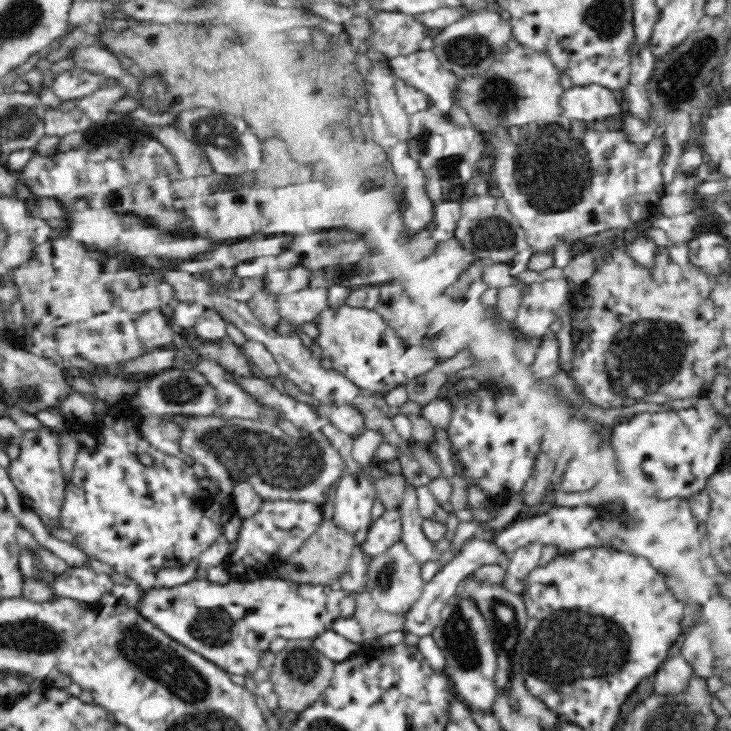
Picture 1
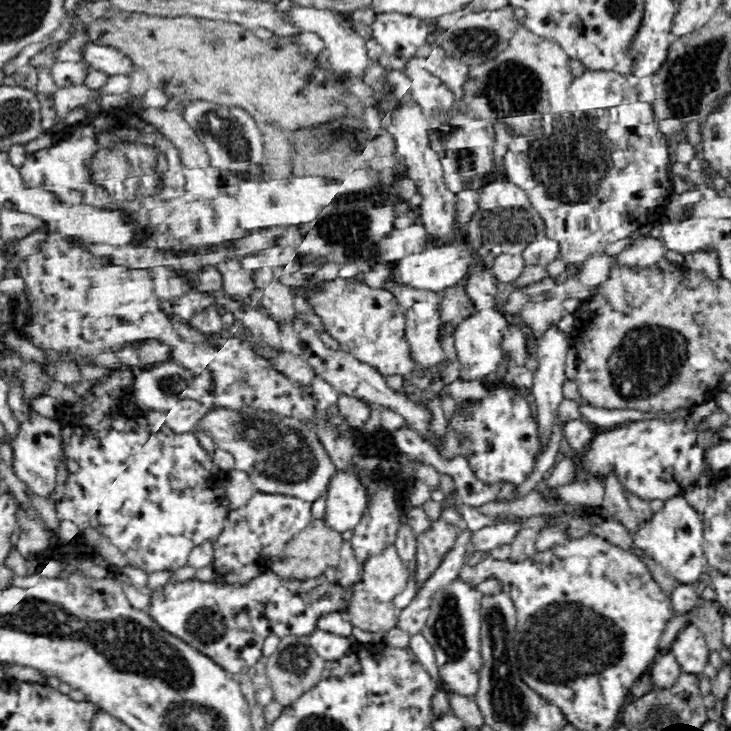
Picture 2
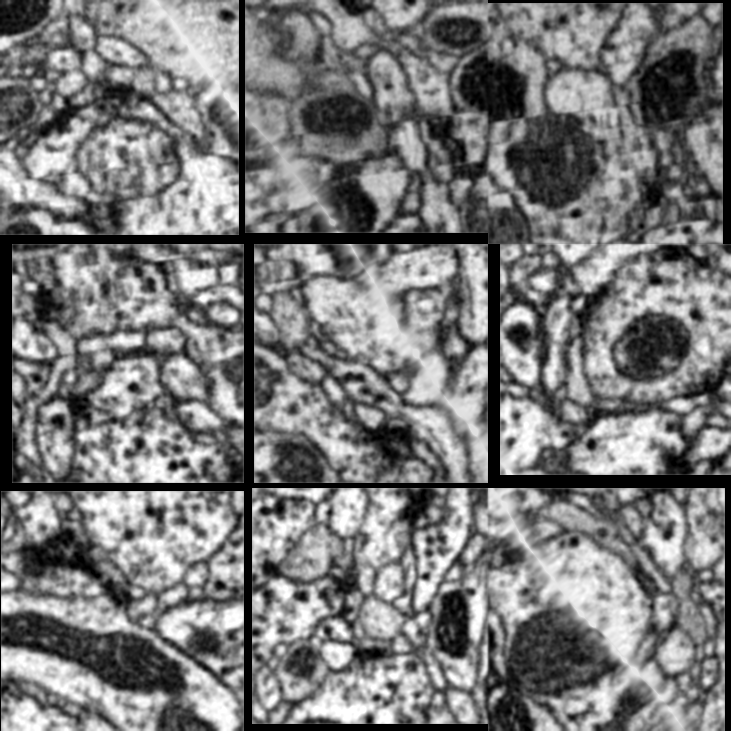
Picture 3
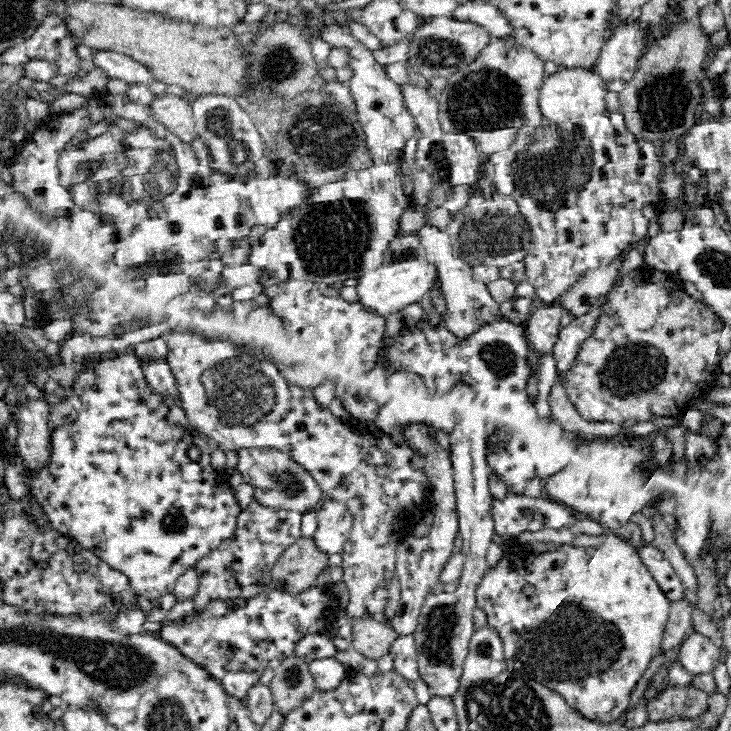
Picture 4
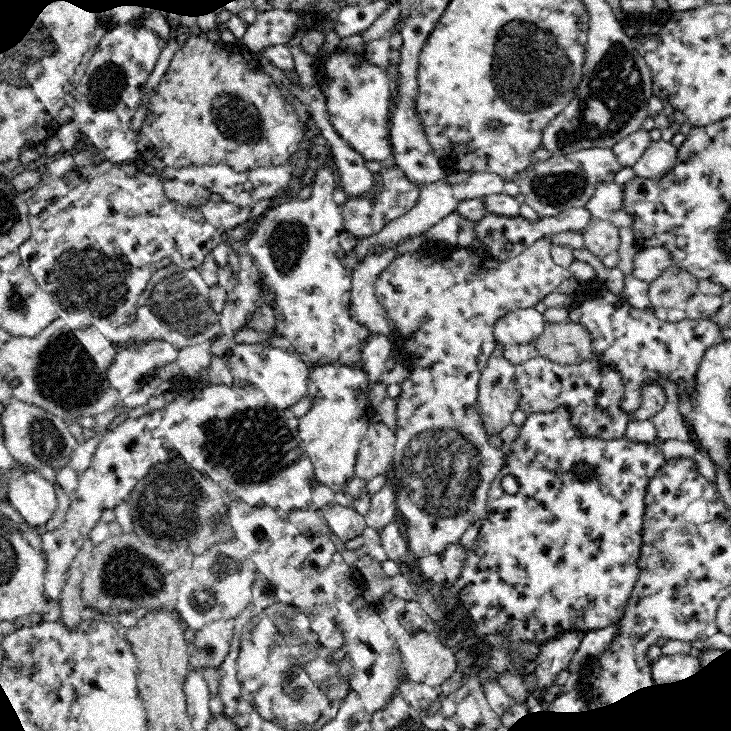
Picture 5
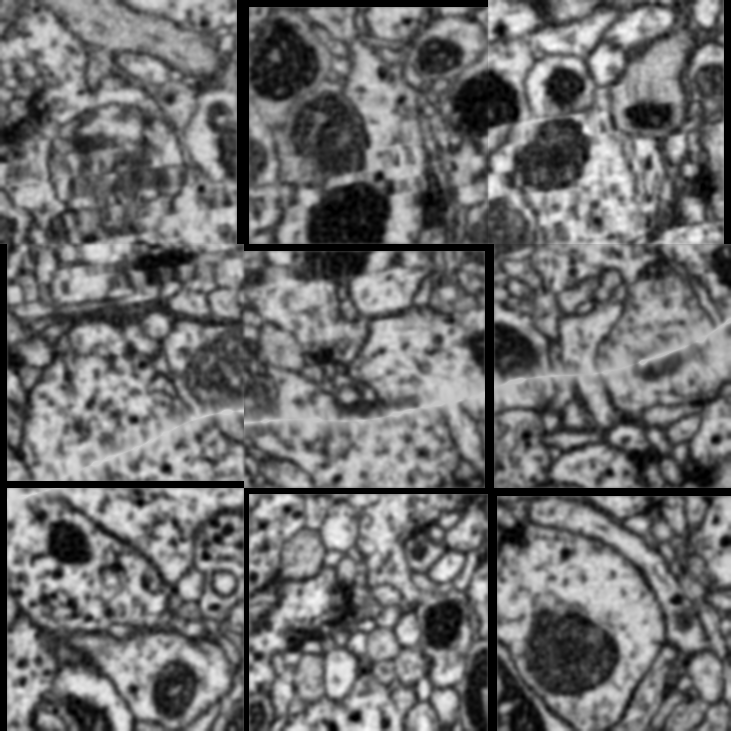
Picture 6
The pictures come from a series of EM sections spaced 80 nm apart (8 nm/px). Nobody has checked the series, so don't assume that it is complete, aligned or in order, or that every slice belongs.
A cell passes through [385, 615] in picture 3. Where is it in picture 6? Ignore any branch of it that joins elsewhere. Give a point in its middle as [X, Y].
[382, 645]

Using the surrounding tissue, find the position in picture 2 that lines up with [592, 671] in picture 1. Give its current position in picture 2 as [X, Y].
[585, 667]

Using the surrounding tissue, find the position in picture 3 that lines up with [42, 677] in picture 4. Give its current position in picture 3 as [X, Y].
[47, 674]

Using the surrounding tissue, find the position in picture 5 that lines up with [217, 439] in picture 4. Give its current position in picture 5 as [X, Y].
[489, 470]

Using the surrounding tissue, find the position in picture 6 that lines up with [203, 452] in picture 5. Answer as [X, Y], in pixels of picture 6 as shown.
[362, 189]

